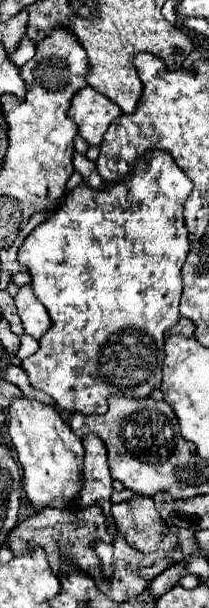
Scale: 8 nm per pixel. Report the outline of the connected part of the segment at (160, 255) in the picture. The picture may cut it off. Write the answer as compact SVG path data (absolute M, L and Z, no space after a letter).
M148 150L144 156L140 156L134 162L134 168L130 174L120 178L118 182L104 184L102 190L90 188L86 182L78 184L74 190L70 190L60 204L58 210L52 212L48 220L44 220L40 226L32 230L32 234L24 240L24 244L18 250L18 260L28 266L32 274L32 290L36 298L46 306L50 318L52 318L52 328L40 338L40 348L36 354L26 358L22 362L22 368L26 370L32 388L46 392L52 396L52 400L58 404L58 408L66 412L82 412L82 414L104 414L106 412L106 398L116 394L116 396L130 396L130 398L146 398L154 388L160 386L162 382L162 360L164 360L164 340L168 330L180 320L178 304L182 296L182 264L188 256L188 230L184 226L184 202L190 196L192 182L190 178L176 166L172 156L164 150Z

